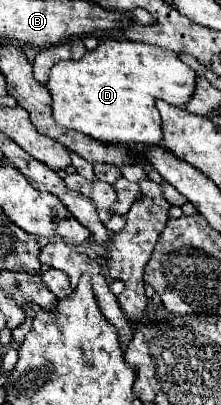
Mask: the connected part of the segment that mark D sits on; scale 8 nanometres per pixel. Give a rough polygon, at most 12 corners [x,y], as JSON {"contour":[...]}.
{"contour":[[108,40],[48,80],[54,120],[102,144],[160,144],[156,98],[196,72]]}

